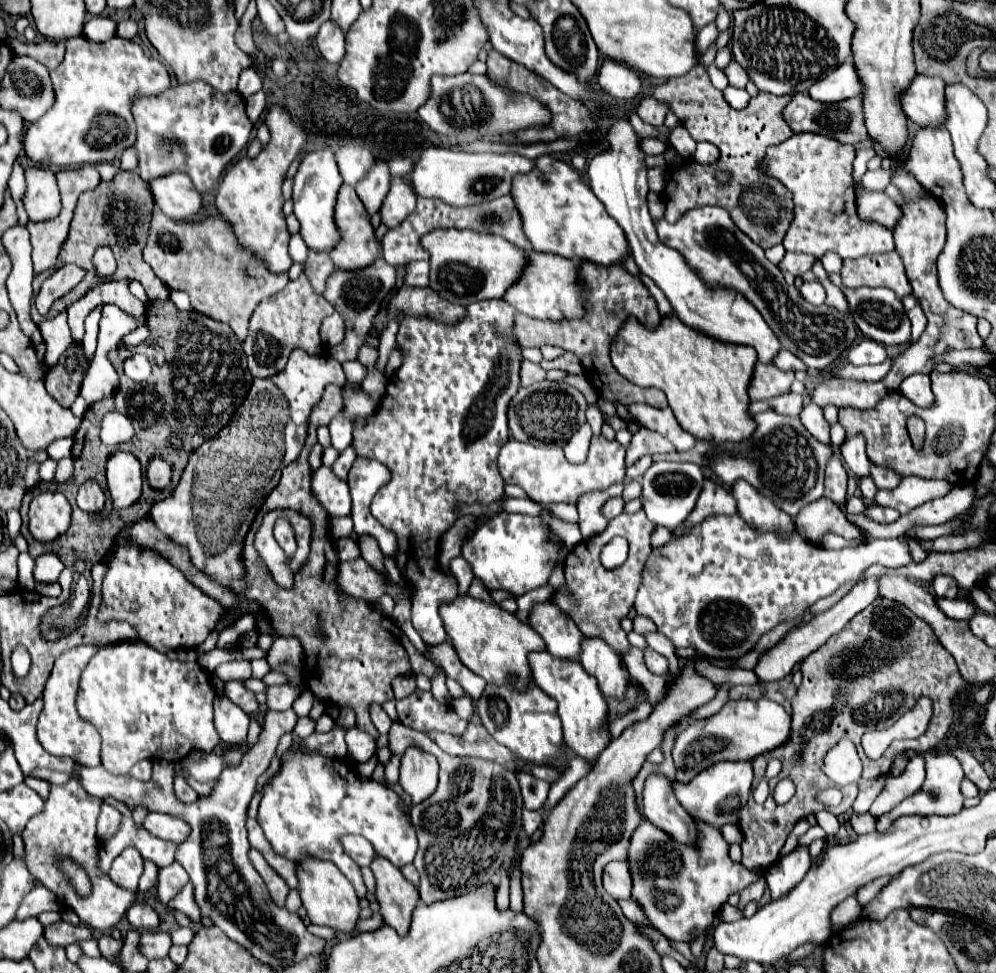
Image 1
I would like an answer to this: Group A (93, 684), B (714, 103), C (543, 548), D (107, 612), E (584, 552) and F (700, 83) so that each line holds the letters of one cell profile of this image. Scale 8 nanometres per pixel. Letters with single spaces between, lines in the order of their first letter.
A
B F
C
D
E

